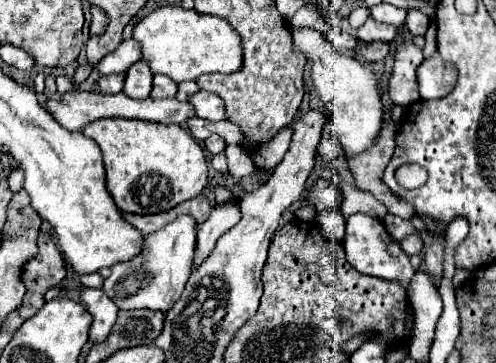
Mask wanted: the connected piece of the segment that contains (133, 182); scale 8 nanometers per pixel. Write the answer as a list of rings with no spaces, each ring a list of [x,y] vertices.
[[[98,119],[82,131],[94,139],[104,155],[106,189],[112,195],[116,207],[126,213],[160,213],[176,207],[178,203],[200,195],[208,181],[208,165],[198,141],[180,125],[148,123],[140,119]]]

